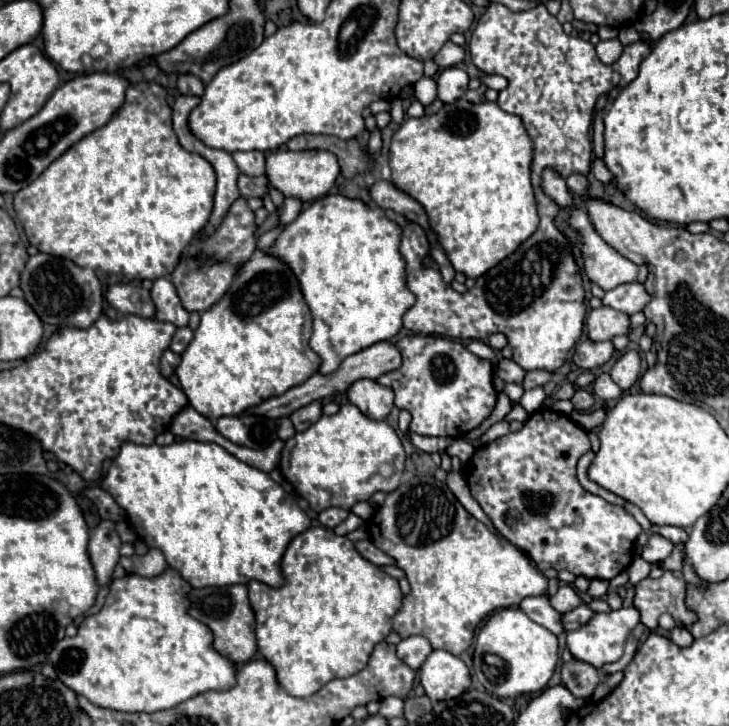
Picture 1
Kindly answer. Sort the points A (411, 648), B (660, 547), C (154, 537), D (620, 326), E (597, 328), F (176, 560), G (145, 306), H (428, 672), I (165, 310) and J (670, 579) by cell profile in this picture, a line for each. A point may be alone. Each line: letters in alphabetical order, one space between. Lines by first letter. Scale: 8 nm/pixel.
A
B
C F
D E
G
H
I
J

